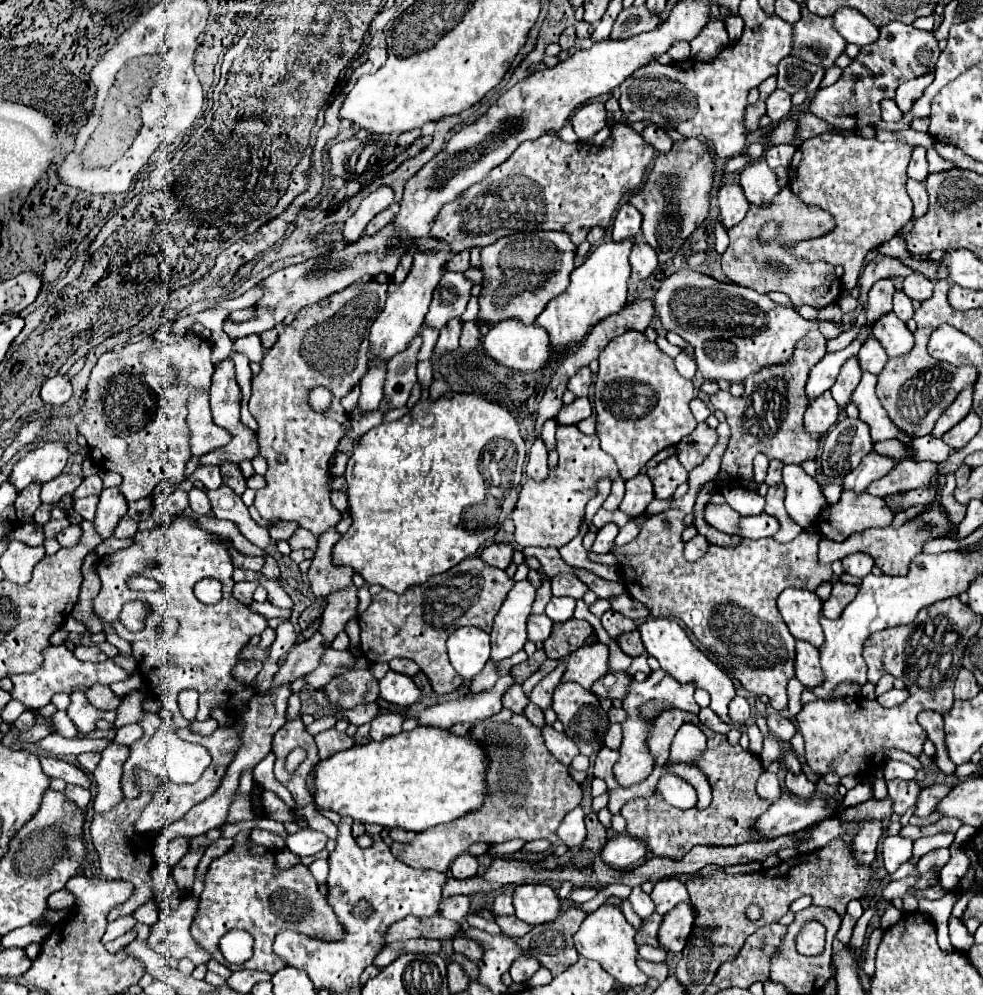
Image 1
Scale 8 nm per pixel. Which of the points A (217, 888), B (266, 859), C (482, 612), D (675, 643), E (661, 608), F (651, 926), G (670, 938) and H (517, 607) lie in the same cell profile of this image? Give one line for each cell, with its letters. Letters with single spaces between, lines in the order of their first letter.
A B
C
D
E
F
G
H

